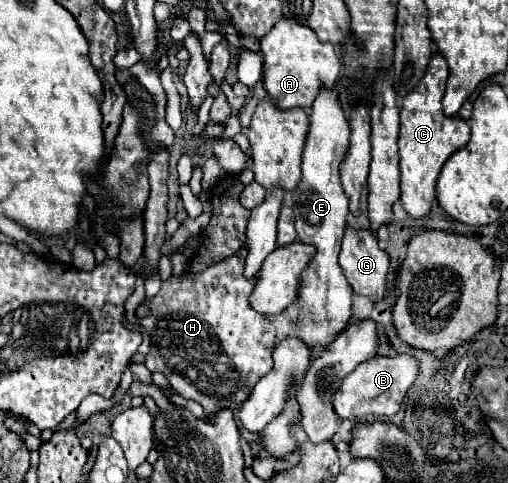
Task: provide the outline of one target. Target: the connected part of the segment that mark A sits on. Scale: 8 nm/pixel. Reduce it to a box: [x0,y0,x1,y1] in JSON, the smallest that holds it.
[261,18,341,110]

